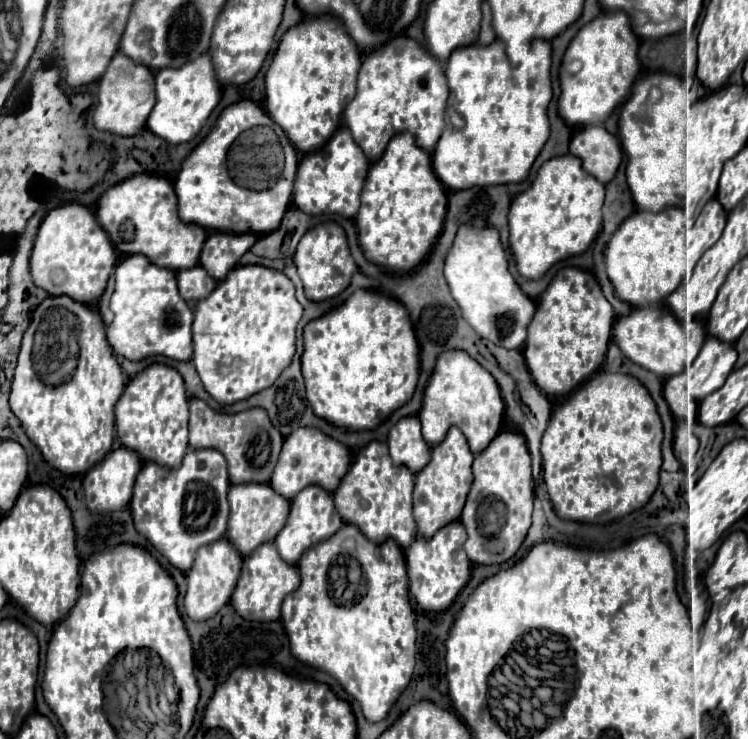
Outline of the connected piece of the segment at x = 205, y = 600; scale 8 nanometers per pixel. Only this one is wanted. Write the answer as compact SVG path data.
M222 538L218 540L218 544L206 544L206 548L200 548L194 560L194 568L186 572L188 580L188 592L184 596L186 614L192 620L208 620L210 616L214 616L230 600L240 568L242 568L242 556L234 548L234 544L230 544L230 540Z

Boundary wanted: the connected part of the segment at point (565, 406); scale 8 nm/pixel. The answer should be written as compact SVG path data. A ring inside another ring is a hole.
M600 370L590 376L590 380L582 382L570 396L564 398L560 406L556 406L542 436L542 478L558 516L564 520L598 524L622 518L632 510L642 508L658 486L660 466L669 472L676 472L681 467L680 461L674 456L674 440L672 452L664 452L662 446L660 454L660 444L664 442L662 425L664 434L664 424L660 422L650 392L646 392L646 386L640 380L634 380L634 376Z

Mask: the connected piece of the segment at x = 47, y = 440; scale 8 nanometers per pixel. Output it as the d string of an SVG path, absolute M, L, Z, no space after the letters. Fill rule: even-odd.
M48 296L42 300L42 304L38 304L38 308L32 312L32 320L24 332L18 354L10 408L50 466L64 474L84 474L112 450L114 404L120 398L124 384L126 376L106 340L106 326L96 310L72 300L70 296Z

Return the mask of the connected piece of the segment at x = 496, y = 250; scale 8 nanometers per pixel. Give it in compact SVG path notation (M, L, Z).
M462 224L462 228L458 228L456 238L446 254L444 260L444 276L446 282L450 286L452 298L460 304L462 310L462 318L486 340L502 346L502 348L520 348L524 346L526 340L526 326L530 324L534 312L536 312L536 304L534 300L530 300L522 288L516 284L514 276L508 270L508 258L506 258L506 250L502 248L500 236L498 236L498 228L484 228L480 232L472 230L472 224Z

